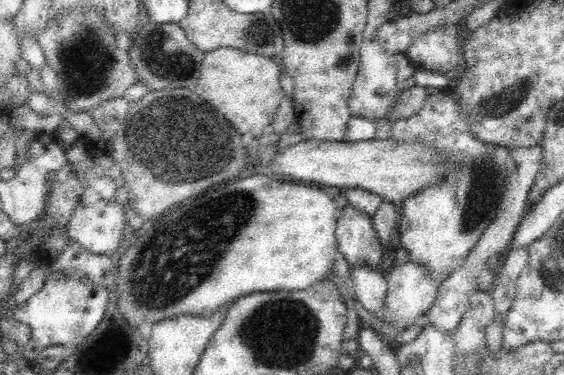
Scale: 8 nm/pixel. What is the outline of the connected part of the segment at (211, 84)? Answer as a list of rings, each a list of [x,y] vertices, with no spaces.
[[[219,47],[205,53],[203,70],[193,91],[215,110],[219,110],[237,132],[253,134],[253,138],[259,139],[264,129],[273,122],[284,96],[279,85],[282,73],[276,58],[248,53],[238,48]]]

